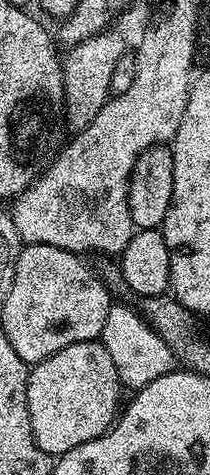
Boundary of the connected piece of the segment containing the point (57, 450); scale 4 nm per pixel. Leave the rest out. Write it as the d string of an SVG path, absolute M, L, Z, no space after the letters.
M79 341L32 364L27 381L27 409L39 449L60 457L75 445L97 439L112 428L122 406L123 384L111 353L100 341Z

